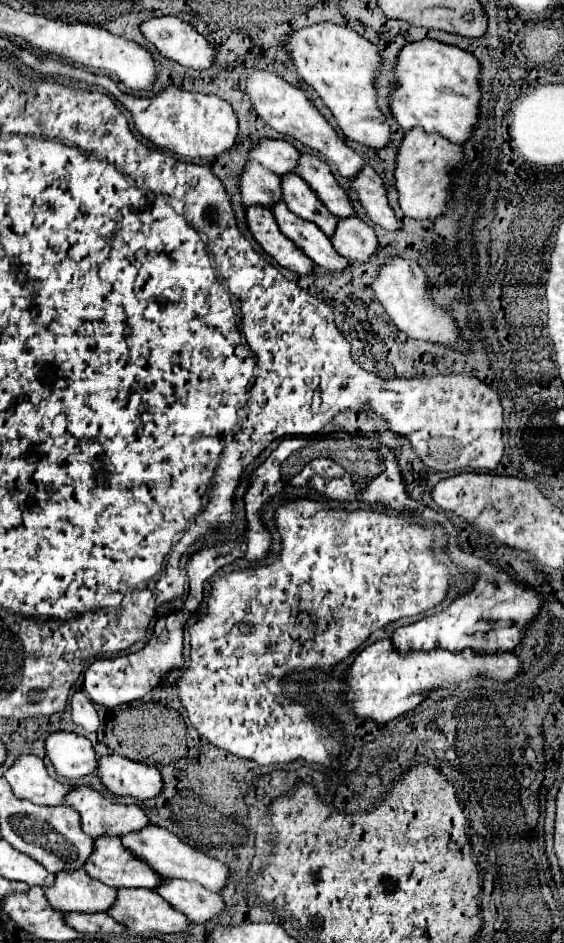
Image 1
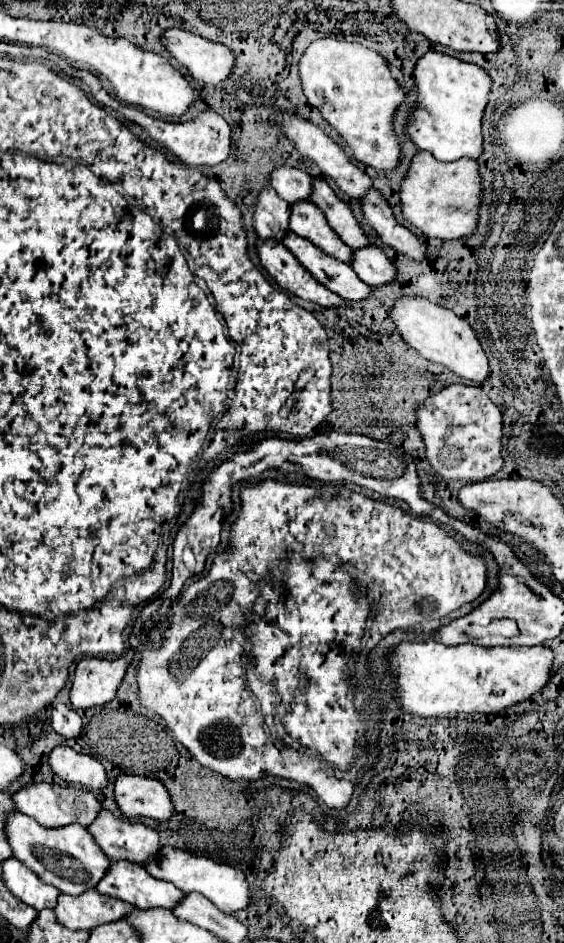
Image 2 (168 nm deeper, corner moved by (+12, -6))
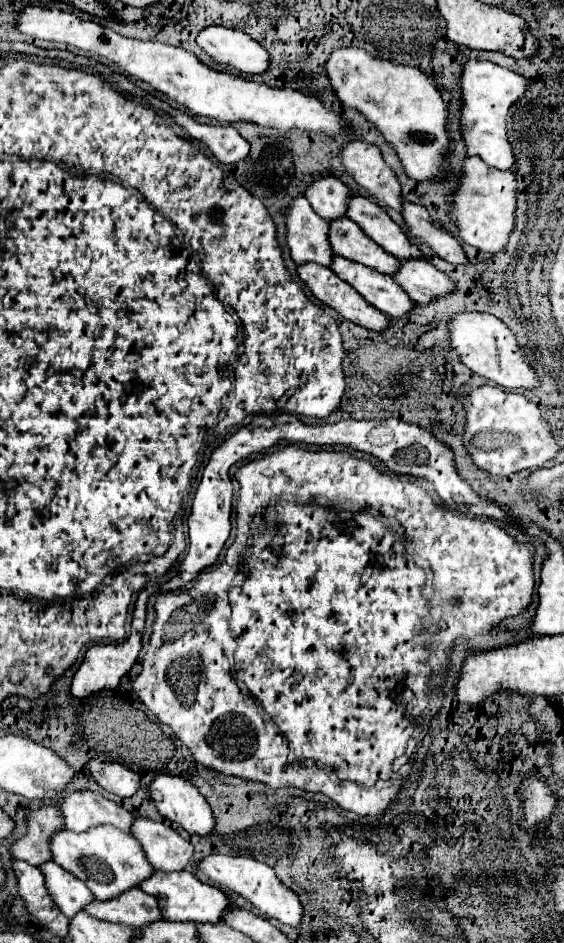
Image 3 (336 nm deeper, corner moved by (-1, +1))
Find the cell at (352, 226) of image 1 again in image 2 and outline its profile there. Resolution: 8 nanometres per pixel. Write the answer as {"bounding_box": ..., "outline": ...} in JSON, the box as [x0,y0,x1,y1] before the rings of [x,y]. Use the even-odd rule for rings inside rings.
{"bounding_box":[351,245,397,287],"outline":[[[377,245],[355,249],[351,267],[359,275],[359,279],[371,287],[389,285],[397,279],[397,269],[393,261]]]}

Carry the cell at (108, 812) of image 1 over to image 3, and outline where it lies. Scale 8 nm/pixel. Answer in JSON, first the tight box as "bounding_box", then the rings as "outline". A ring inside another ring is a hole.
{"bounding_box":[130,818,192,870],"outline":[[[134,818],[130,834],[142,844],[146,860],[150,860],[156,870],[184,870],[192,858],[192,844],[164,822]]]}

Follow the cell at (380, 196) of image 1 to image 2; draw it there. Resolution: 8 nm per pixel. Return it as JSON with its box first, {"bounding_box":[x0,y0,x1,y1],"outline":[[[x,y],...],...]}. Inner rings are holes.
{"bounding_box":[361,189,427,261],"outline":[[[375,189],[369,191],[369,195],[365,195],[365,199],[361,201],[361,207],[365,213],[365,221],[377,231],[377,235],[383,239],[385,245],[415,261],[425,259],[427,253],[425,243],[417,235],[413,235],[407,227],[397,223],[389,203],[383,199],[379,191]]]}

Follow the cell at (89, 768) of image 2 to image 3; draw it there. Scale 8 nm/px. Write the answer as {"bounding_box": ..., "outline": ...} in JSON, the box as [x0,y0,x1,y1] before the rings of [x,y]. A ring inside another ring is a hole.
{"bounding_box":[86,760,140,798],"outline":[[[88,760],[86,768],[94,776],[94,780],[108,792],[114,792],[120,798],[128,798],[138,790],[140,774],[126,768],[118,762],[102,762],[102,760]]]}

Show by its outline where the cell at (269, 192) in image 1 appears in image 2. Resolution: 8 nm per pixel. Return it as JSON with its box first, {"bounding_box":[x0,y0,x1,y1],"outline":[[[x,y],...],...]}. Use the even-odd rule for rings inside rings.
{"bounding_box":[255,189,291,243],"outline":[[[273,189],[263,191],[261,199],[257,199],[255,207],[255,231],[261,241],[273,239],[277,243],[289,233],[289,217],[291,209]]]}

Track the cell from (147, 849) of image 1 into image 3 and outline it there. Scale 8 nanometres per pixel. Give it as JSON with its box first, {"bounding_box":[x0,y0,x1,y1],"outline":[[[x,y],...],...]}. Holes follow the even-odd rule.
{"bounding_box":[194,854,302,926],"outline":[[[210,854],[206,858],[202,858],[194,870],[200,876],[206,876],[210,882],[214,882],[218,888],[222,890],[230,890],[242,898],[246,898],[252,906],[256,906],[264,916],[268,918],[276,918],[284,924],[292,924],[298,926],[300,924],[300,916],[302,916],[302,906],[298,896],[288,890],[274,874],[274,870],[264,864],[258,862],[250,856],[222,856],[222,854]]]}

